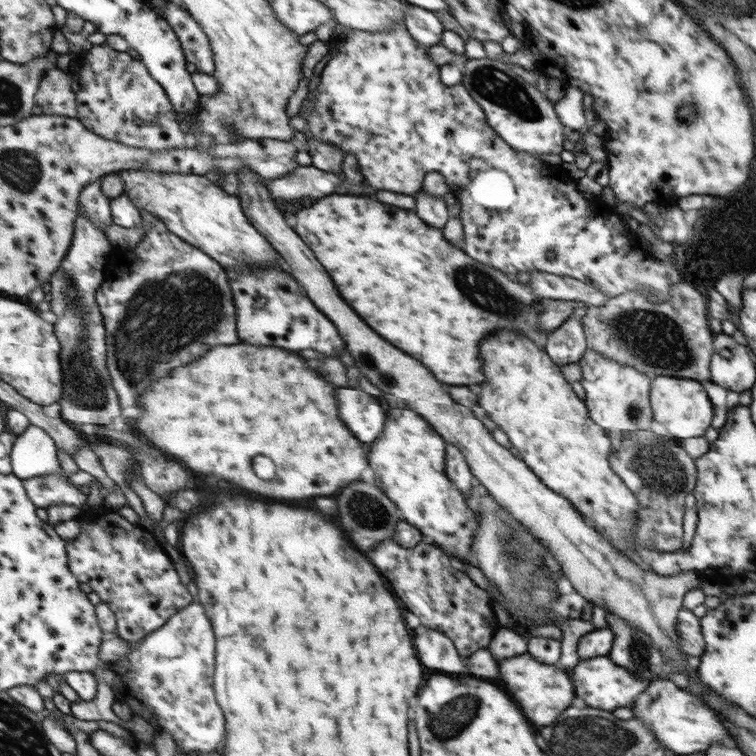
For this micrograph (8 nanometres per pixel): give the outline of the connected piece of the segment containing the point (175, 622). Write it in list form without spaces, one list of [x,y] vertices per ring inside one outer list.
[[[192,603],[174,615],[168,624],[158,632],[152,632],[142,641],[128,641],[132,651],[122,659],[104,662],[95,670],[97,680],[105,681],[114,687],[117,702],[128,709],[130,716],[145,719],[155,727],[158,738],[174,734],[173,740],[183,753],[214,752],[226,738],[226,720],[222,708],[216,702],[212,676],[214,676],[214,634],[210,626],[209,613],[200,603]]]

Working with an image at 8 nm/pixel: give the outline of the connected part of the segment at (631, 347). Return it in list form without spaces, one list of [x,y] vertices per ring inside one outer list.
[[[684,280],[672,288],[670,299],[663,303],[654,303],[638,291],[626,291],[610,297],[602,307],[581,305],[586,308],[581,322],[588,349],[650,376],[711,380],[712,332],[706,322],[706,300]]]

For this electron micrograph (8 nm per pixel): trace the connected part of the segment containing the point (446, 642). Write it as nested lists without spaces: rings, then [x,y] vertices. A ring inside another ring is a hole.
[[[428,628],[426,634],[418,636],[418,654],[422,654],[422,662],[432,670],[454,674],[468,672],[465,658],[460,658],[452,640],[437,629]]]

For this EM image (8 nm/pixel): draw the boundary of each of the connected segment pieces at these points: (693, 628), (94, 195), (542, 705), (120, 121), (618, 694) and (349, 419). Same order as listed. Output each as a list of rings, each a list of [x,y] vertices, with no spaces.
[[[688,609],[682,610],[681,616],[678,616],[678,648],[688,654],[690,659],[693,656],[702,656],[708,648],[702,638],[703,632],[700,632],[700,621],[700,618]]]
[[[104,178],[88,185],[85,193],[82,194],[81,203],[82,212],[105,230],[106,227],[115,224],[115,221],[112,209],[113,199],[106,195],[102,184],[104,184]]]
[[[528,652],[500,662],[500,676],[506,690],[510,690],[510,694],[518,698],[518,704],[522,706],[522,710],[526,710],[526,714],[530,714],[530,722],[534,724],[548,726],[556,720],[556,714],[572,706],[574,686],[570,682],[570,676],[564,670],[558,670],[556,666],[546,666],[534,660]]]
[[[105,42],[84,54],[76,76],[81,85],[78,91],[78,116],[90,130],[128,146],[154,151],[189,146],[174,103],[142,57],[134,58],[130,52],[114,50]]]
[[[609,655],[602,658],[592,658],[592,660],[580,660],[574,667],[574,682],[578,682],[578,696],[584,698],[588,706],[594,706],[594,709],[613,712],[617,708],[634,708],[638,696],[649,688],[649,685],[660,680],[659,676],[655,679],[637,678],[632,671],[628,672],[622,666],[616,666],[617,663],[610,660]]]
[[[336,388],[338,398],[338,414],[346,427],[362,442],[372,443],[384,430],[386,410],[382,408],[382,400],[362,392],[361,388]]]

